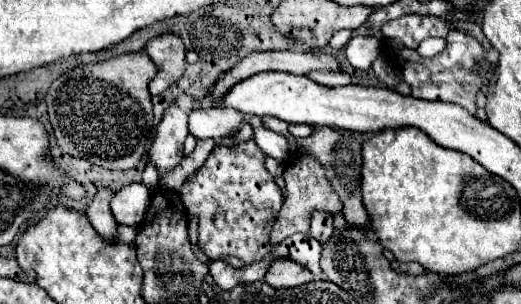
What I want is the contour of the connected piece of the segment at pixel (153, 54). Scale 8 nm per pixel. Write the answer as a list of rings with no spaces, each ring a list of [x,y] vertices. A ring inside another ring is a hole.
[[[162,34],[146,44],[146,52],[158,68],[156,78],[150,82],[150,94],[162,94],[170,84],[174,84],[186,68],[184,42],[174,34]]]

